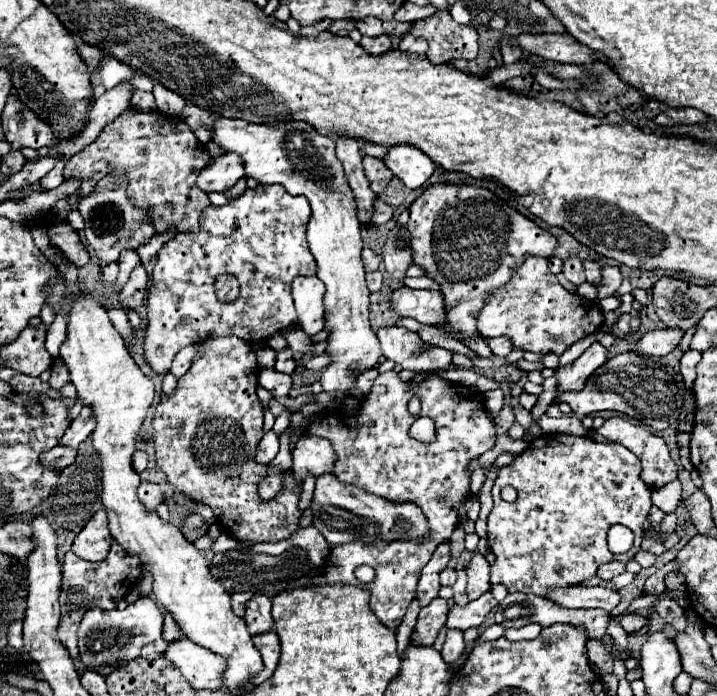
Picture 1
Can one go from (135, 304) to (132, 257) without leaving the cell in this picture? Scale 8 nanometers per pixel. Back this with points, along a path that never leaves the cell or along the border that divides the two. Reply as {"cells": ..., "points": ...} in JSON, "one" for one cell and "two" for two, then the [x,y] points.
{"cells":"two","points":[[116,294],[119,292],[119,290],[122,290],[124,288],[124,285],[126,285],[128,279],[130,278],[130,273],[140,264]]}

